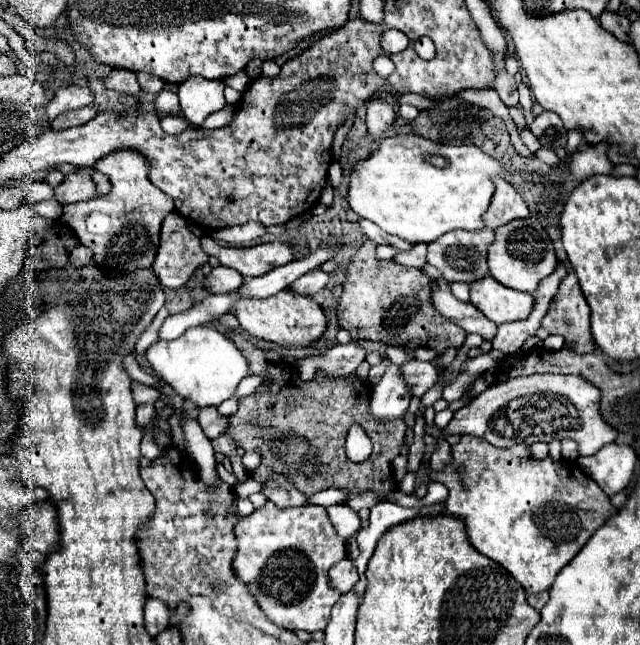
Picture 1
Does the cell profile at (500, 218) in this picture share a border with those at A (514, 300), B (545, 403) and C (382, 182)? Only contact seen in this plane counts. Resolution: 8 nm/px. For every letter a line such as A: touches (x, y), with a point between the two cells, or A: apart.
A: apart
B: apart
C: touches (491, 196)

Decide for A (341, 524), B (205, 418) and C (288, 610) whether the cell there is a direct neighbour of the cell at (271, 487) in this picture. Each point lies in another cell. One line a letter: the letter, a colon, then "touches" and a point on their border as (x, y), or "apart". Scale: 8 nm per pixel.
A: apart
B: apart
C: touches (286, 507)

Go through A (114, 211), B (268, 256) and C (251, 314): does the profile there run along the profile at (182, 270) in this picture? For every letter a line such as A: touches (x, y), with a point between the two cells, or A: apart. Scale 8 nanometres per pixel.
A: touches (159, 237)
B: touches (202, 247)
C: apart

